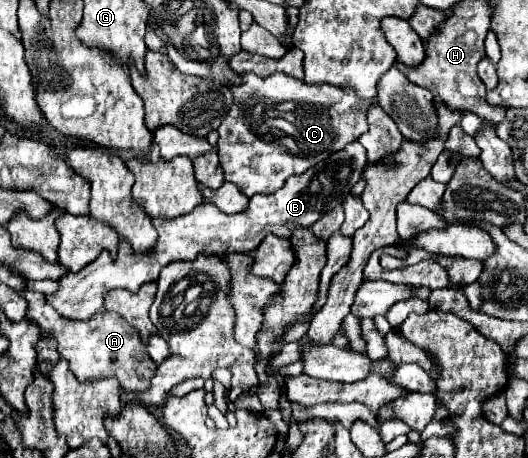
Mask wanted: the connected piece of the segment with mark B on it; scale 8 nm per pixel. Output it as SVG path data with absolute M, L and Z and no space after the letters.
M350 142L344 150L340 150L334 158L312 166L310 170L290 176L286 184L270 194L256 194L248 202L248 208L238 214L224 214L216 204L204 202L196 206L190 214L178 218L158 218L154 220L154 228L158 230L158 242L148 252L136 252L132 244L122 238L118 242L118 252L112 256L108 250L90 262L90 266L82 268L78 274L66 274L60 282L60 290L54 296L46 296L48 302L70 320L88 320L94 312L104 310L104 296L110 290L124 288L132 294L140 290L142 284L158 278L160 270L178 260L194 260L198 254L230 254L230 252L254 252L266 234L286 236L290 238L294 228L310 228L318 222L326 212L334 210L342 204L342 198L350 194L352 186L360 180L364 166L368 164L366 152L360 142Z

